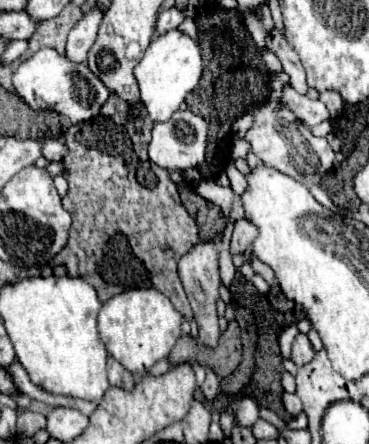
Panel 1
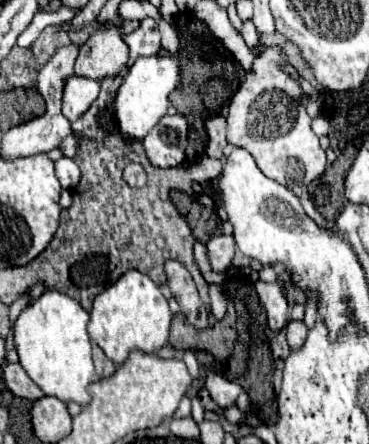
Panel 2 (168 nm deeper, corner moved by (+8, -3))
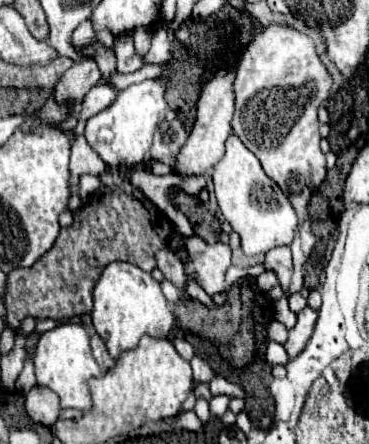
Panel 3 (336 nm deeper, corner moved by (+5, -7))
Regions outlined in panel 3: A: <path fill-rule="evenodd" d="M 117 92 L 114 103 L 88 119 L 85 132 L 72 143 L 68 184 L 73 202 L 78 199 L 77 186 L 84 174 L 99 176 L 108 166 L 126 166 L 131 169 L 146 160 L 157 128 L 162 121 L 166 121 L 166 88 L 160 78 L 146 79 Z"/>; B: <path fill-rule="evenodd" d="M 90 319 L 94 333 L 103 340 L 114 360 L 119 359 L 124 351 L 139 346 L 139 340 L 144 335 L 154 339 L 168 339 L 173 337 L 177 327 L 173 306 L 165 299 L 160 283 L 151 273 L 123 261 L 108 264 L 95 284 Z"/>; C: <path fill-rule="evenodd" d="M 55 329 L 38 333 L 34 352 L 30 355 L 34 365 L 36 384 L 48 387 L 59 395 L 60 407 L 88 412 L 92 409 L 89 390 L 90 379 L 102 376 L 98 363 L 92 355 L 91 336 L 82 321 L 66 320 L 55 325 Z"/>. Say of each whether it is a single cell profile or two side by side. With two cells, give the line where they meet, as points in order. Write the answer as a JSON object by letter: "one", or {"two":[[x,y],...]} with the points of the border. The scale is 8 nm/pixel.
{"A":{"two":[[84,135],[87,144],[107,166]]},"B":"one","C":"one"}

